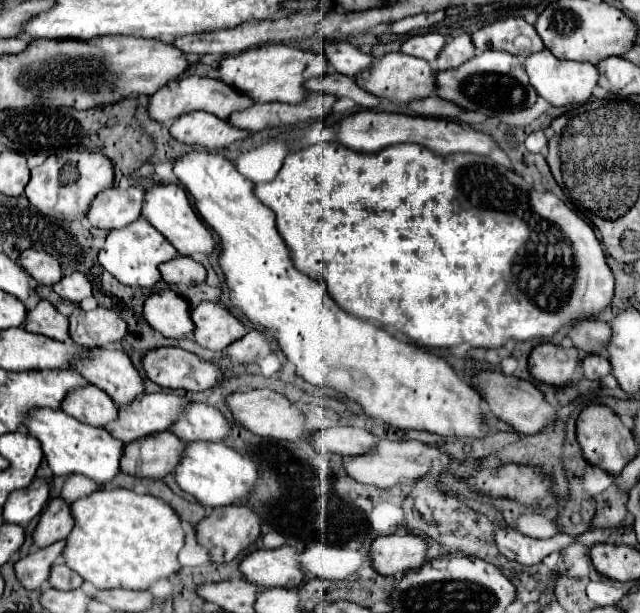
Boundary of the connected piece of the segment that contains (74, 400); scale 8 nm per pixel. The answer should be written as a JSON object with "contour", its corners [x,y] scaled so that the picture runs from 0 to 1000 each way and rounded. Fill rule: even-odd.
{"contour":[[[133,628],[133,635],[120,635],[120,641],[108,641],[95,667],[105,677],[148,697],[167,693],[170,687],[183,684],[183,661],[161,635],[152,635],[148,628]]]}

